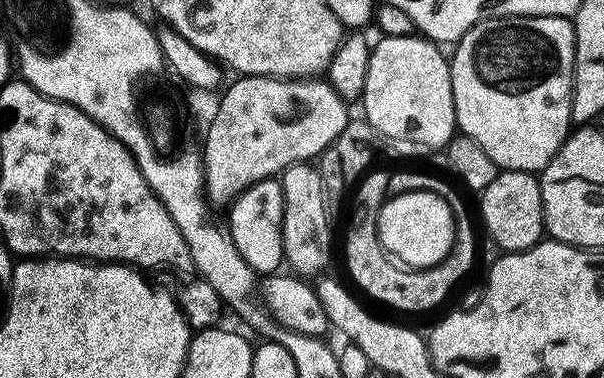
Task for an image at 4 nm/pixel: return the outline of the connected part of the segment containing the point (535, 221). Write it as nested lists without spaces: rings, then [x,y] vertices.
[[[498,172],[495,183],[480,194],[481,217],[495,244],[505,253],[525,253],[546,236],[545,204],[541,182],[531,173]]]

